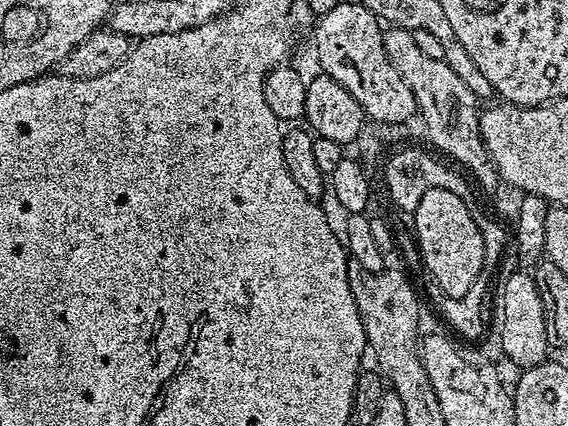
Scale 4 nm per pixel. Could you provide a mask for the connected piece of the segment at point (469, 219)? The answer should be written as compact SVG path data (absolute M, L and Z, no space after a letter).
M432 188L424 193L419 206L411 214L417 246L429 269L429 278L450 297L465 296L483 268L483 236L473 216L474 211L454 193L447 192L446 188Z

